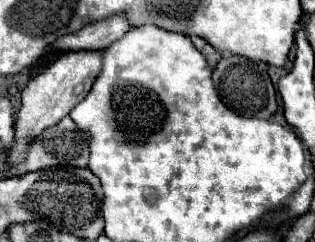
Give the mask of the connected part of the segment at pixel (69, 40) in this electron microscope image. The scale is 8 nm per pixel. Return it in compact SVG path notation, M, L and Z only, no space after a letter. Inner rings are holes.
M112 16L104 22L88 24L78 32L60 36L52 48L58 54L64 52L78 52L78 50L106 50L110 44L120 40L128 32L128 20L124 16Z

